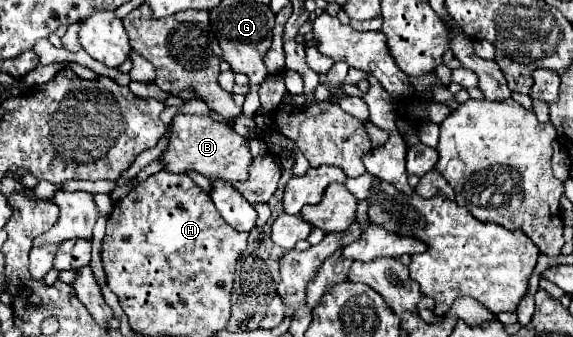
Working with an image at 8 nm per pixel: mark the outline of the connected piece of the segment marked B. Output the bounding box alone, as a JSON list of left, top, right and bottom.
[162,115,252,183]

